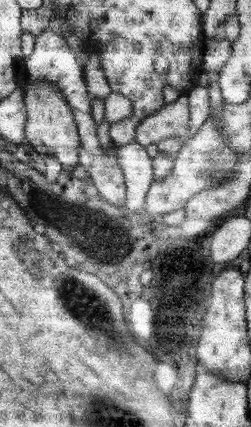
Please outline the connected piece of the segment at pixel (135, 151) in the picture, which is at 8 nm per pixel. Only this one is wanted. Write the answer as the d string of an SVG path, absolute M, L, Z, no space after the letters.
M135 140L114 149L126 186L126 209L137 211L145 204L153 180L153 159Z

